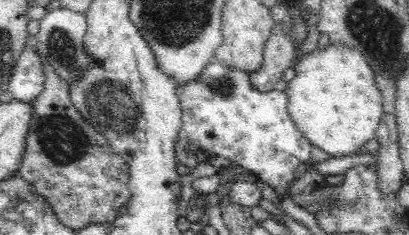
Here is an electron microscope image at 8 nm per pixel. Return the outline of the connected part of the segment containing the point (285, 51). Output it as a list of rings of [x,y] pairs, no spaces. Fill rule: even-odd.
[[[274,26],[268,41],[265,41],[260,67],[248,77],[252,88],[260,92],[276,90],[276,84],[282,79],[284,71],[292,67],[294,53],[296,47],[292,41],[282,33],[280,26]]]

